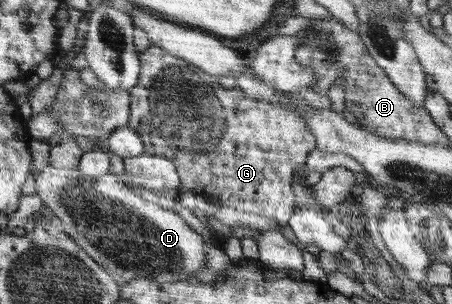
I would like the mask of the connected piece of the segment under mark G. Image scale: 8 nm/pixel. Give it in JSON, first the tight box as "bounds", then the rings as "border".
{"bounds":[128,44,317,230],"border":[[[155,44],[142,51],[141,79],[129,92],[132,112],[128,127],[140,136],[144,153],[162,155],[174,163],[182,180],[181,189],[190,190],[223,208],[230,206],[240,212],[272,218],[278,222],[280,230],[289,223],[294,210],[290,184],[294,170],[317,148],[317,140],[298,110],[250,99],[237,87],[224,90],[216,84],[216,77]]]}

